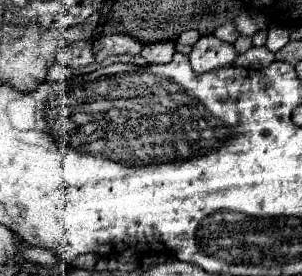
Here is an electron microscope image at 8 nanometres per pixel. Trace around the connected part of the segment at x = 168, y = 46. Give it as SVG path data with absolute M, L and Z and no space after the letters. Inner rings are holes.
M155 42L143 46L141 50L141 56L147 60L147 64L167 64L171 62L173 54L175 54L173 42Z

